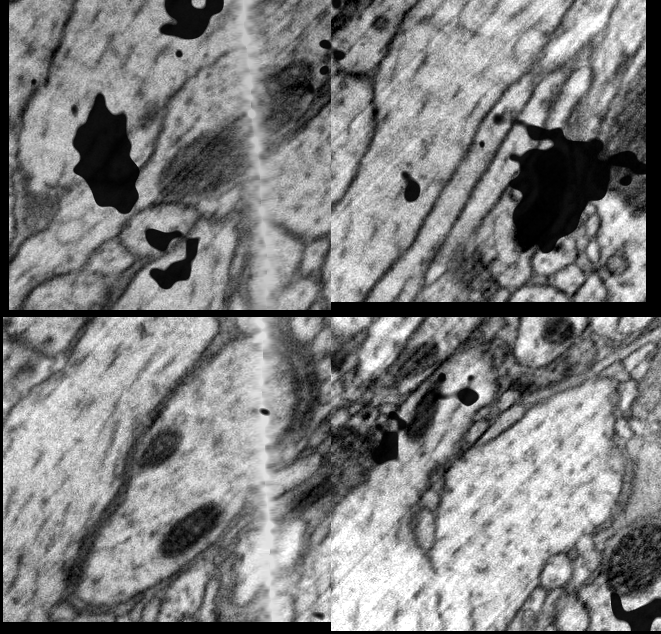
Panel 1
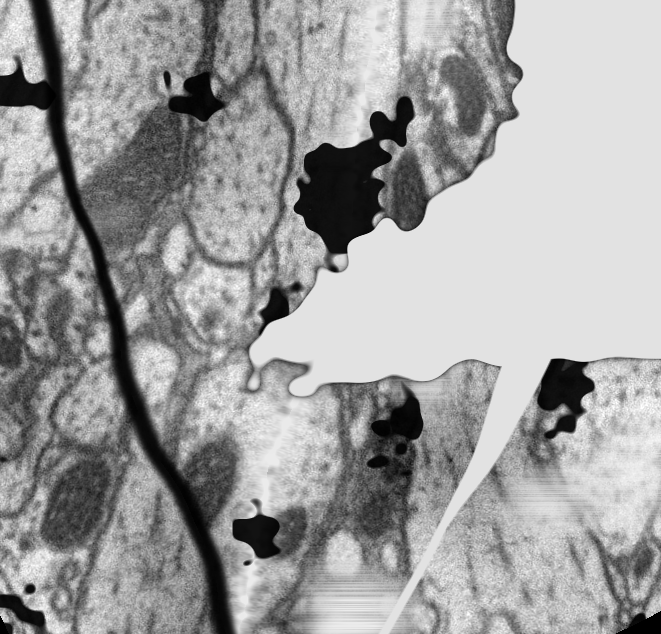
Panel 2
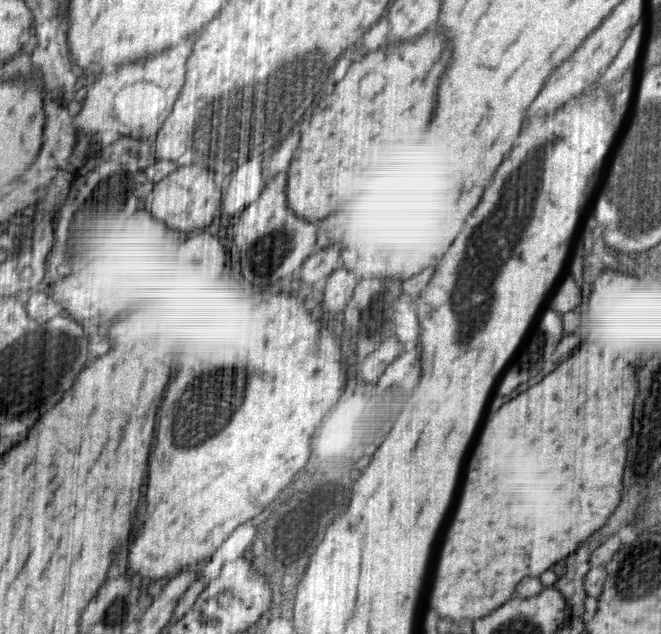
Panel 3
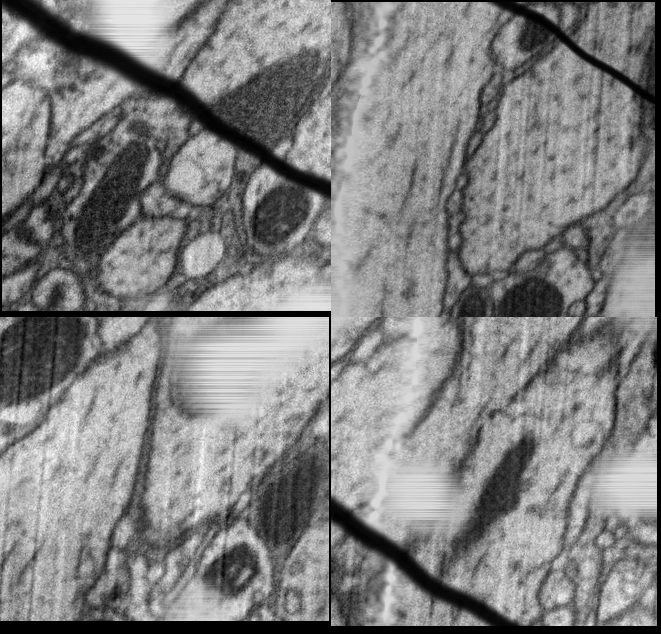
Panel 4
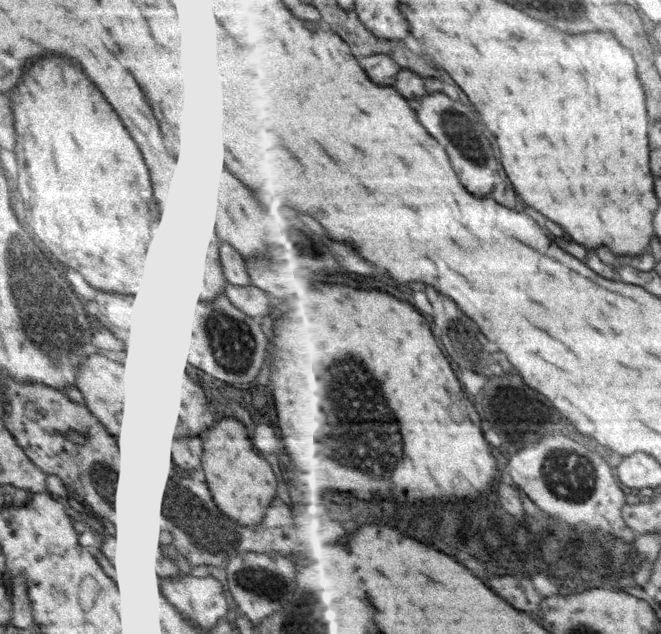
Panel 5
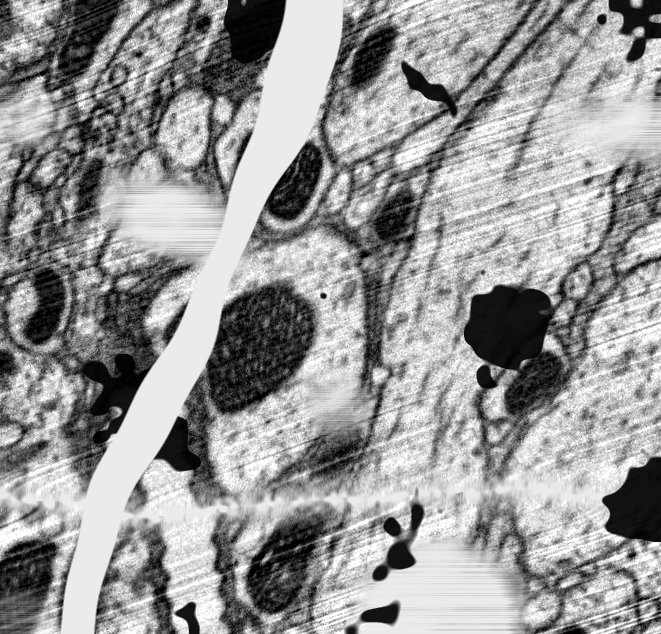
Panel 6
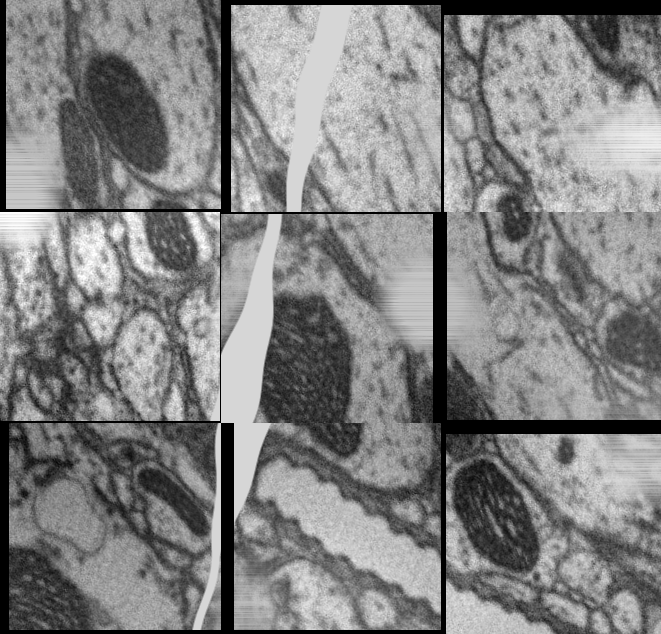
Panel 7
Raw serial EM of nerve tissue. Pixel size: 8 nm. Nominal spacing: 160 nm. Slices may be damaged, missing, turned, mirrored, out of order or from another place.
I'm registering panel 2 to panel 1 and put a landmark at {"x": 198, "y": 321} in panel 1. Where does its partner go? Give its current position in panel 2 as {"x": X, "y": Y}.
{"x": 171, "y": 390}

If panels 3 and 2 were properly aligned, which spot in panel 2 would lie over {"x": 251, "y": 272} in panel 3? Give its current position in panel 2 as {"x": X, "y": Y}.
{"x": 201, "y": 318}

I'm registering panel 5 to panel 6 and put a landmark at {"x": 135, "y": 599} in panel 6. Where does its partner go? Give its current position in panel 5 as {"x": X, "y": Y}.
{"x": 540, "y": 603}

